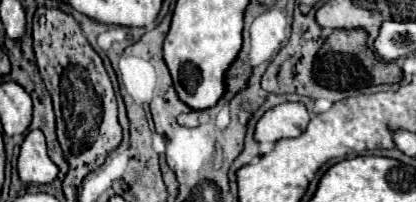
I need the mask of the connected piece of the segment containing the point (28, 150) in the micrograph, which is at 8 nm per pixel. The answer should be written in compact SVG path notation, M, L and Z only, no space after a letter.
M31 130L19 150L17 172L23 183L45 184L57 176L57 166L45 152L45 138L41 130Z

